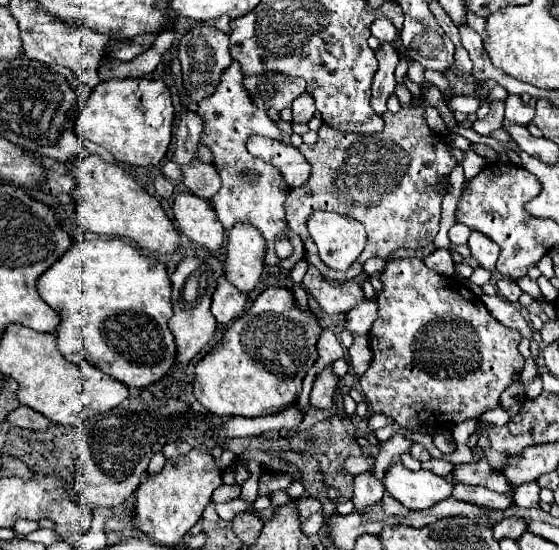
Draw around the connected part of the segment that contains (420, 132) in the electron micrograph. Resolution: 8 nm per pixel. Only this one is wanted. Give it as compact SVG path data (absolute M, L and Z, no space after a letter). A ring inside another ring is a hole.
M416 98L412 100L410 106L402 106L396 114L392 112L384 112L382 114L386 126L382 132L372 134L372 136L360 136L356 132L340 132L336 128L332 128L330 124L322 124L318 130L318 142L312 144L300 144L298 150L300 154L310 162L312 166L312 174L308 178L308 182L296 190L290 190L288 198L286 198L286 222L290 226L290 230L294 230L306 246L306 260L310 264L314 264L320 274L330 280L330 282L346 282L352 280L354 276L360 274L360 266L374 256L388 256L390 252L398 250L398 248L412 248L412 250L420 250L428 244L434 242L438 228L440 228L440 198L416 198L416 188L424 188L424 186L434 186L436 180L440 180L442 176L448 176L452 172L452 168L456 166L456 158L450 154L452 146L448 144L448 140L430 130L430 126L424 120L424 98ZM316 210L330 210L330 212L338 212L338 214L350 214L352 218L360 220L366 226L366 234L368 234L368 244L364 248L364 252L360 254L360 258L352 264L350 270L346 272L338 272L328 268L326 264L322 264L322 260L318 258L318 250L314 240L308 236L308 228L306 228L306 220L312 212Z

